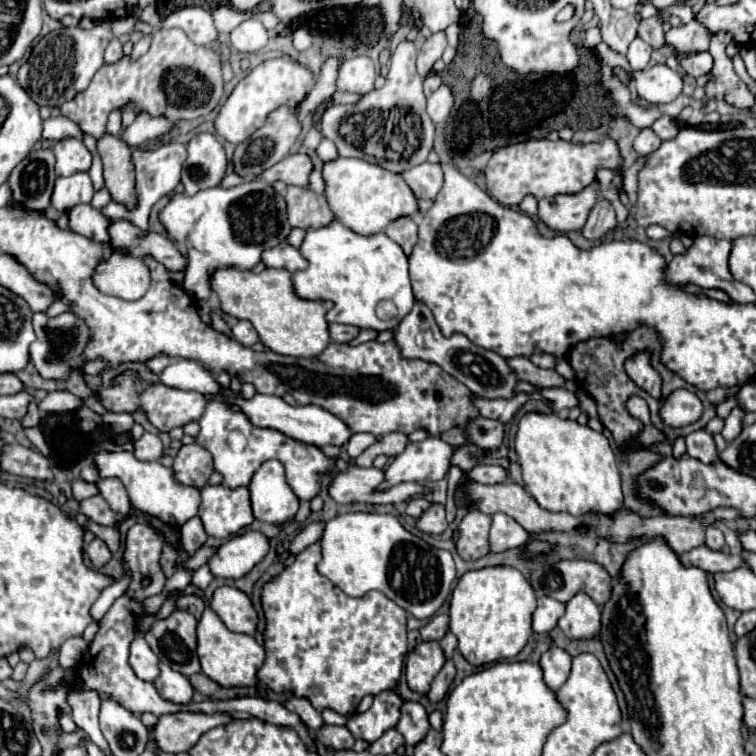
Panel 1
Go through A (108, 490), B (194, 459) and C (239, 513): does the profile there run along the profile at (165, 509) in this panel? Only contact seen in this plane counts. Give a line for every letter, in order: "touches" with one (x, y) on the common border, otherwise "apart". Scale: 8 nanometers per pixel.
A: touches (123, 485)
B: touches (181, 482)
C: touches (200, 503)

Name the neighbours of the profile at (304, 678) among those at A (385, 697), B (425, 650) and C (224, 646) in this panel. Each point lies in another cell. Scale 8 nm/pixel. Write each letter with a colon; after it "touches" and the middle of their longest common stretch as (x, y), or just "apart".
A: touches (386, 690)
B: touches (403, 663)
C: touches (261, 664)

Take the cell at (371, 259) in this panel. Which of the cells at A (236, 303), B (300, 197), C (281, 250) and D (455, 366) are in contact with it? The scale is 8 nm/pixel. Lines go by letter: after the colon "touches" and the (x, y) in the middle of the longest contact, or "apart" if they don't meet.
A: touches (311, 298)
B: touches (321, 227)
C: touches (304, 258)
D: touches (404, 316)

